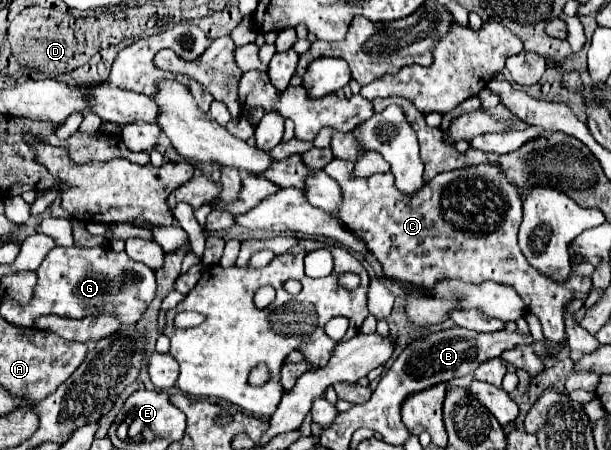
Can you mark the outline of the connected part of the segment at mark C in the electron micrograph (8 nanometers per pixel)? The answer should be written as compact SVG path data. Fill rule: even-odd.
M337 158L325 166L325 172L331 174L343 188L345 202L337 212L337 218L367 242L367 248L383 264L387 276L425 288L435 288L435 284L445 278L455 278L471 284L483 284L491 280L503 286L513 286L517 294L523 298L527 310L541 320L547 340L559 342L565 338L563 306L567 300L575 296L575 292L589 292L591 278L571 274L571 278L565 284L555 284L553 280L549 282L549 278L537 272L531 264L527 264L527 258L517 246L517 226L521 224L521 194L519 190L515 190L513 184L509 184L501 176L497 166L479 164L461 170L441 172L411 196L395 188L395 178L391 176L391 172L373 174L367 178L353 176L353 162ZM473 224L495 224L495 228L491 232L473 232Z

